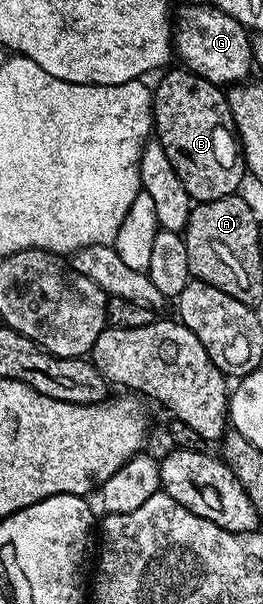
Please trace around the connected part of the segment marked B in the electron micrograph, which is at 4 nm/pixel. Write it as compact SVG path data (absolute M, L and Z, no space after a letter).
M172 71L161 75L165 76L160 85L155 85L152 94L155 139L159 140L162 150L166 150L174 174L178 174L193 201L237 195L241 191L240 183L246 177L246 165L225 89L206 82L206 78L193 72Z

